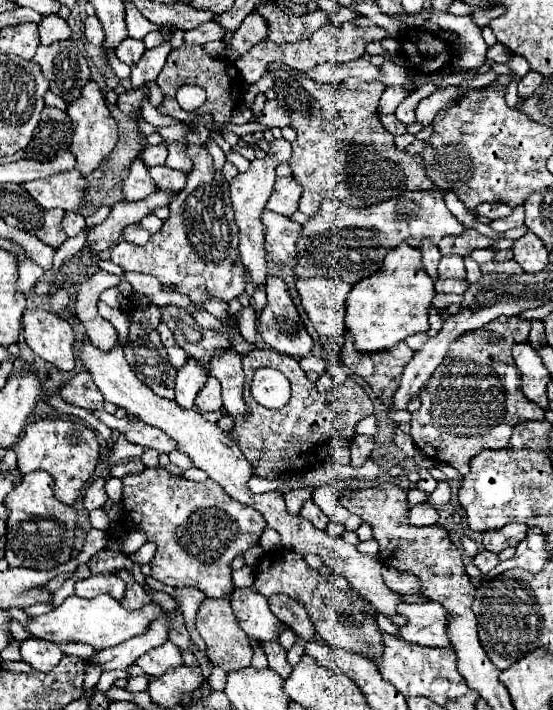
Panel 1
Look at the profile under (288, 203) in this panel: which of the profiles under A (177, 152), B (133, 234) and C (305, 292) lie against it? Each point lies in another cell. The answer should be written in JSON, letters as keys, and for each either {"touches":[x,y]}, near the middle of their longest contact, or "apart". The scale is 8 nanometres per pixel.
{"A":"apart","B":"apart","C":"apart"}

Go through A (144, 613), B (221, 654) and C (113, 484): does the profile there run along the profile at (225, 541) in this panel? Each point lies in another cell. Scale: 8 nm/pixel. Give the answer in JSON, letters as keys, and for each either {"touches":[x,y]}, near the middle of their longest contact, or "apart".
{"A":"apart","B":{"touches":[218,598]},"C":{"touches":[122,490]}}

